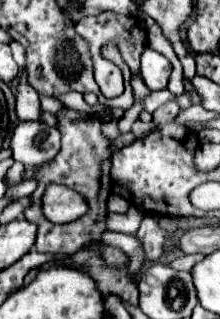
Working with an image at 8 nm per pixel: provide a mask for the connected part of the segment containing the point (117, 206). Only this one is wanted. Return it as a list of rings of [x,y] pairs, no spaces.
[[[110,194],[110,198],[108,198],[108,210],[110,210],[110,212],[126,214],[128,208],[130,208],[130,204],[128,204],[126,198],[122,198],[120,194]]]

